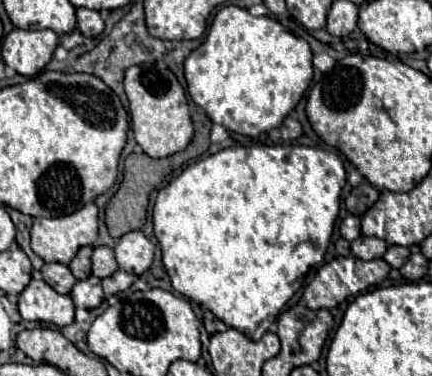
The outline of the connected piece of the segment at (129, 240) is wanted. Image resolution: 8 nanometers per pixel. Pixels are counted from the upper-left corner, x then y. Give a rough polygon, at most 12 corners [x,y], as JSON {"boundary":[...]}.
{"boundary":[[139,230],[115,246],[119,270],[143,274],[155,246]]}

